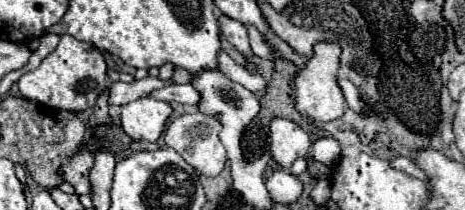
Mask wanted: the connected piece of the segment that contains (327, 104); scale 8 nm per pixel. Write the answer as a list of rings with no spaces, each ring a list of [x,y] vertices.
[[[323,42],[315,46],[315,54],[307,60],[307,66],[299,70],[299,86],[295,88],[297,90],[295,108],[299,114],[305,114],[315,122],[329,122],[345,114],[345,98],[341,94],[341,88],[337,86],[339,54],[341,54],[341,48],[337,44]]]

